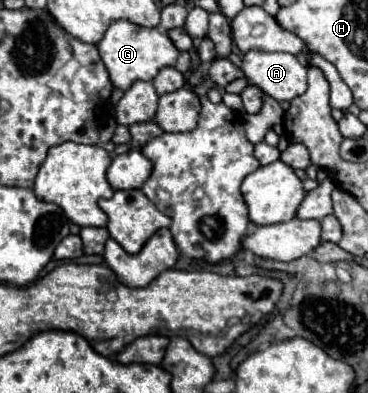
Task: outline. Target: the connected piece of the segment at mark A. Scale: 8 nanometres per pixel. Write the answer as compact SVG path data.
M251 50L241 64L245 76L275 100L293 100L307 88L307 68L287 52Z

